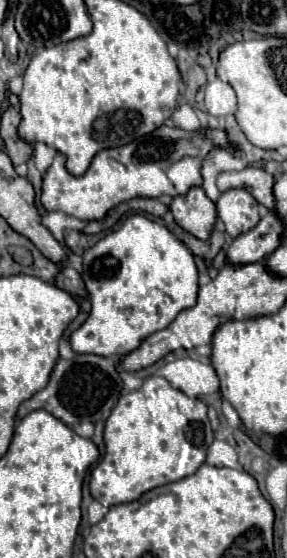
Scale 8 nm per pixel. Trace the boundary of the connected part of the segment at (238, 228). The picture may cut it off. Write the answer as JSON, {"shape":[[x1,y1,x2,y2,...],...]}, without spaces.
{"shape":[[226,190,216,200,218,218,224,222,224,230,228,236,236,238,248,230,252,230,260,220,260,204,246,190]]}

